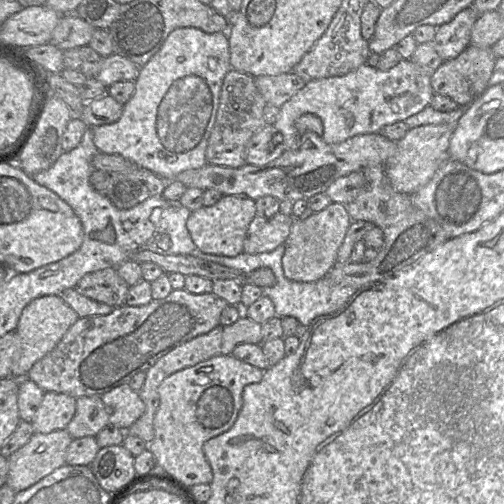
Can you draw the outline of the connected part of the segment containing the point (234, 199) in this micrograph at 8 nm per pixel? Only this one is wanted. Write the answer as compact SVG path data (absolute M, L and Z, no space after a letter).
M222 196L216 204L202 206L191 212L186 222L186 228L197 251L234 257L244 252L245 235L256 215L255 200L247 196Z

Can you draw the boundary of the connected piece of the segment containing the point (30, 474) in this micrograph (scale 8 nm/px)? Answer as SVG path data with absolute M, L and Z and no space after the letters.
M66 429L56 430L47 434L34 433L30 440L8 457L8 476L6 485L14 492L25 490L55 469L66 464L67 449L73 438Z

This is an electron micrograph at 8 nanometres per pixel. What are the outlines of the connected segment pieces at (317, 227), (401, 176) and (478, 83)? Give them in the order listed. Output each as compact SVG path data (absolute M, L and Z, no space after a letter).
M332 203L304 221L294 221L285 241L282 268L287 279L309 283L324 278L336 265L338 250L351 225L345 205Z
M442 124L425 125L408 130L397 142L396 153L384 166L388 182L396 192L412 195L432 179L441 163L448 157L454 129L453 126Z
M468 46L459 56L444 61L433 73L435 95L443 95L465 108L489 87L496 57L491 48Z

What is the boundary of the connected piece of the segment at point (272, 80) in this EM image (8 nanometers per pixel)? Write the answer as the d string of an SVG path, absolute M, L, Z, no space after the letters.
M295 73L254 77L255 85L268 105L280 108L307 84Z

